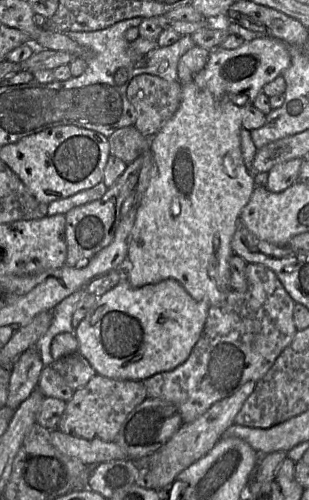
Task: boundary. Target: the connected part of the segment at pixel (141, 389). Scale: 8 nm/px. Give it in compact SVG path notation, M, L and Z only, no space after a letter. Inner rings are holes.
M95 375L85 386L73 392L71 399L66 402L57 429L84 439L114 441L127 416L146 398L147 391L142 381L118 380Z

